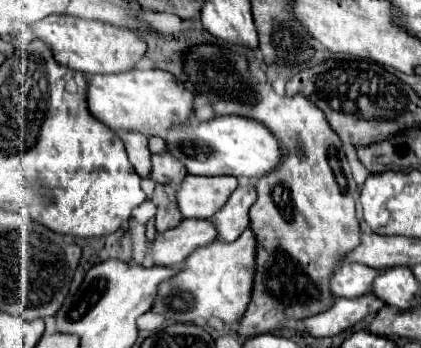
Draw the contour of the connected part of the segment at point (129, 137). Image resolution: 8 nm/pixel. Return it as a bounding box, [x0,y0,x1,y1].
[117,132,151,178]

